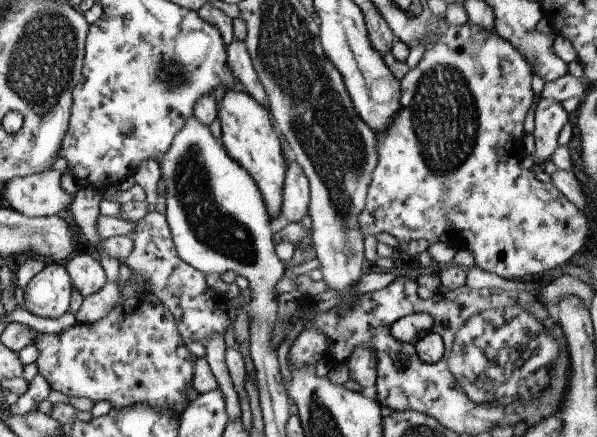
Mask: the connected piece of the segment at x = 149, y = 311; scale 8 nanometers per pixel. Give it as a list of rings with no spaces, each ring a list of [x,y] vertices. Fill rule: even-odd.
[[[145,296],[129,297],[117,303],[93,324],[74,323],[65,332],[57,334],[36,333],[38,373],[53,390],[69,397],[87,398],[94,404],[107,401],[112,409],[124,409],[141,404],[149,408],[168,410],[177,420],[188,407],[188,390],[192,387],[193,367],[196,357],[189,353],[177,332],[173,315],[161,303],[154,305]]]

